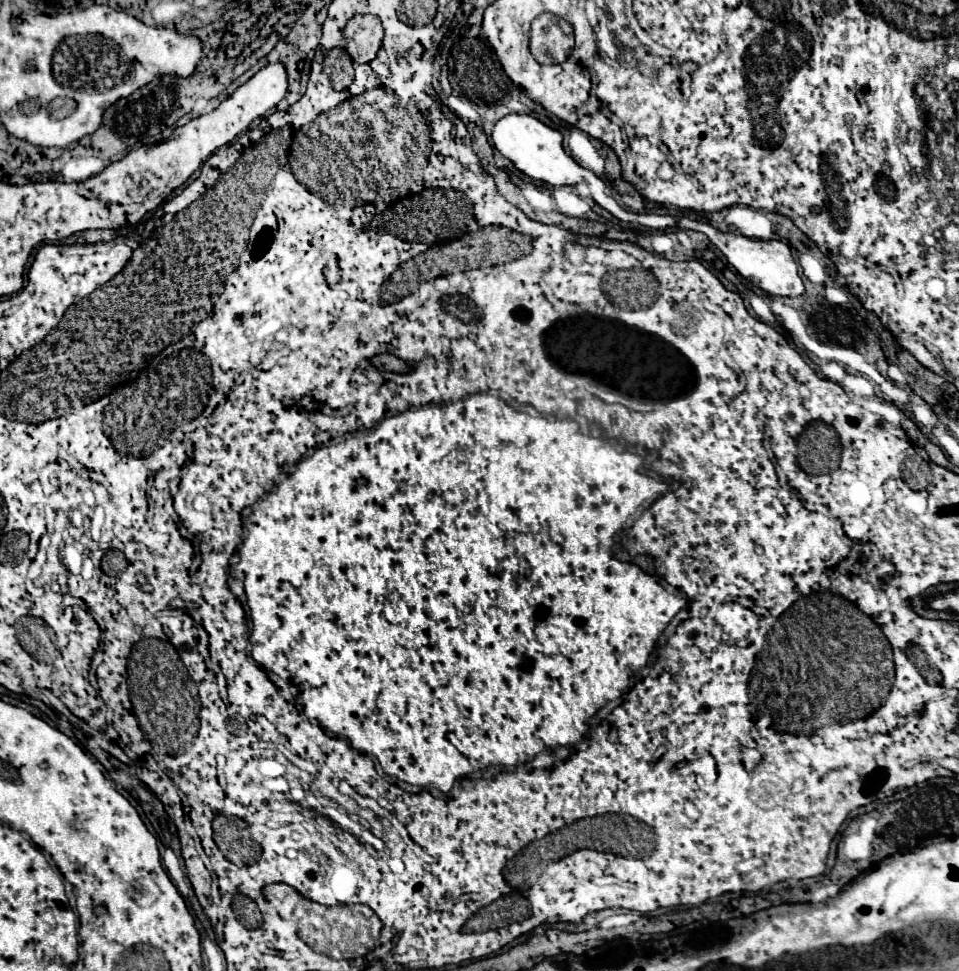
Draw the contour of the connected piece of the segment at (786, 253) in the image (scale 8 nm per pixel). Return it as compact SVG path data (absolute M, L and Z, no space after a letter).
M687 216L679 220L678 226L680 229L705 233L711 239L711 243L725 255L727 264L739 271L745 279L749 279L753 285L763 289L765 293L779 295L779 297L799 297L805 293L805 285L799 277L799 267L797 267L787 243L783 243L783 241L761 241L761 239L749 239L745 235L723 233L709 223L699 222Z

